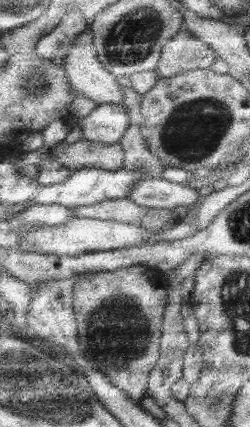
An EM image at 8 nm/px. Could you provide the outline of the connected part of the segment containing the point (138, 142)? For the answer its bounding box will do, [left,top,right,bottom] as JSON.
[118,120,164,178]

